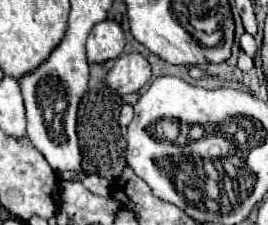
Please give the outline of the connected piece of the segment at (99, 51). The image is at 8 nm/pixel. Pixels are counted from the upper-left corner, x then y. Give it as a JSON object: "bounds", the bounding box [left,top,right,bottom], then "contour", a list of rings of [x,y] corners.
{"bounds":[87,20,125,62],"contour":[[[103,20],[93,26],[87,38],[87,58],[89,62],[115,60],[125,48],[125,34],[121,26],[113,20]]]}

